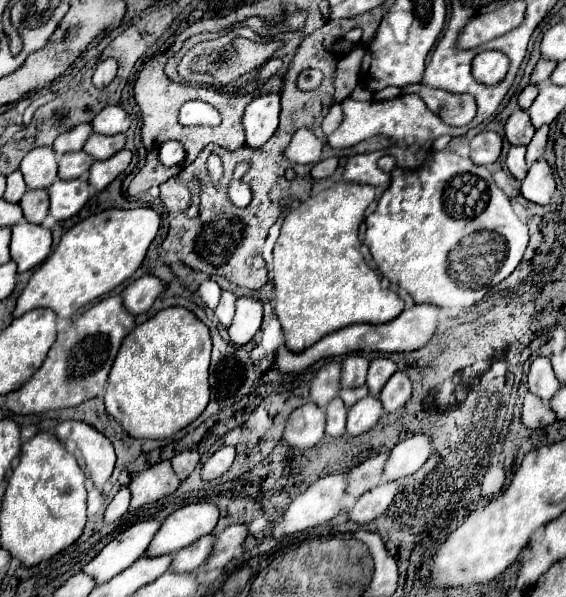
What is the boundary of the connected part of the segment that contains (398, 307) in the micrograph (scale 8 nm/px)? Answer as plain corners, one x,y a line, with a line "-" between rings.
338,182
310,196
284,218
274,244
274,286
276,316
290,352
300,354
326,334
350,324
390,322
404,310
396,292
382,290
378,274
366,266
360,252
358,226
372,200
372,186

